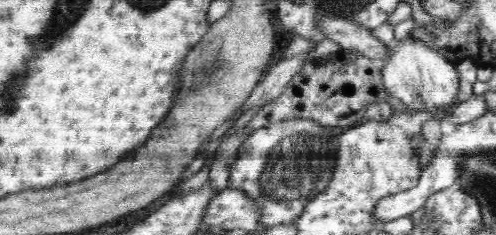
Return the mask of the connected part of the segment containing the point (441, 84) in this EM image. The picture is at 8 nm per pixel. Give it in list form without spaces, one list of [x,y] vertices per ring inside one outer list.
[[[403,38],[389,46],[390,53],[382,62],[382,83],[387,93],[401,101],[409,111],[438,111],[439,120],[453,113],[457,107],[457,93],[460,89],[459,72],[449,60],[444,59],[436,49],[420,41]]]

